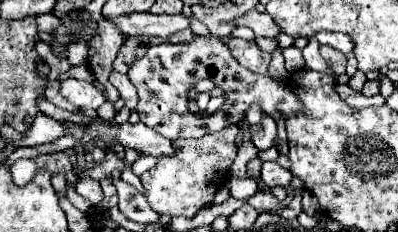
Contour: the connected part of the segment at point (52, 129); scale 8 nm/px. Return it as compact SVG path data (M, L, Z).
M44 113L34 117L32 127L24 133L24 139L16 143L16 147L34 147L34 145L42 145L42 143L52 143L60 137L64 137L64 125Z

